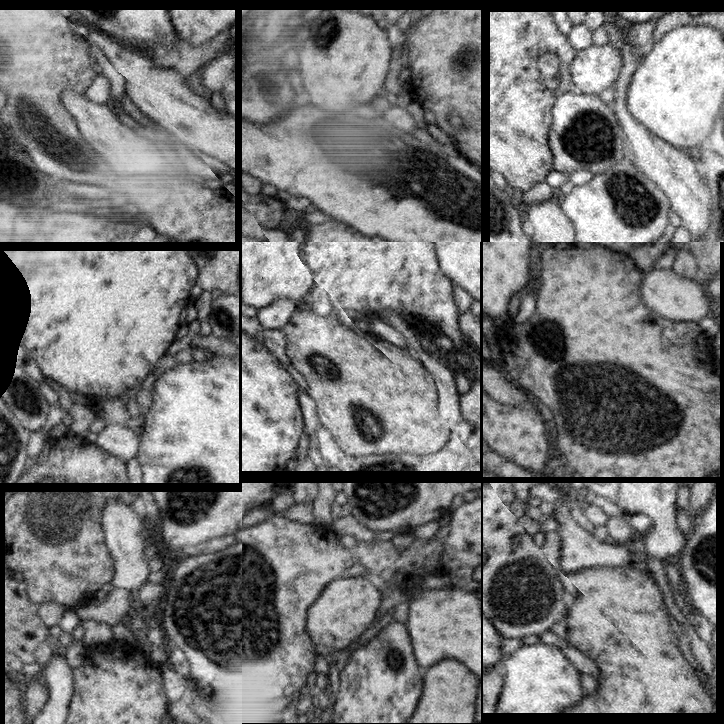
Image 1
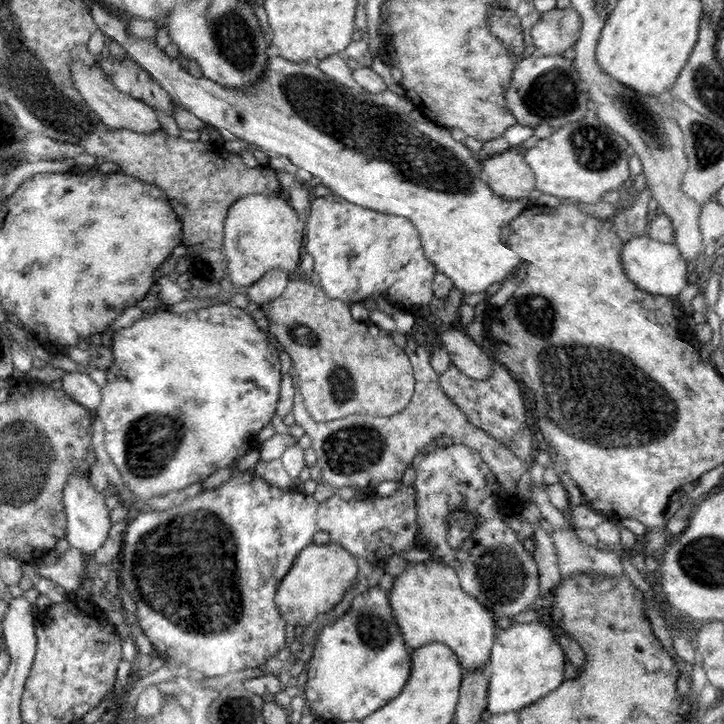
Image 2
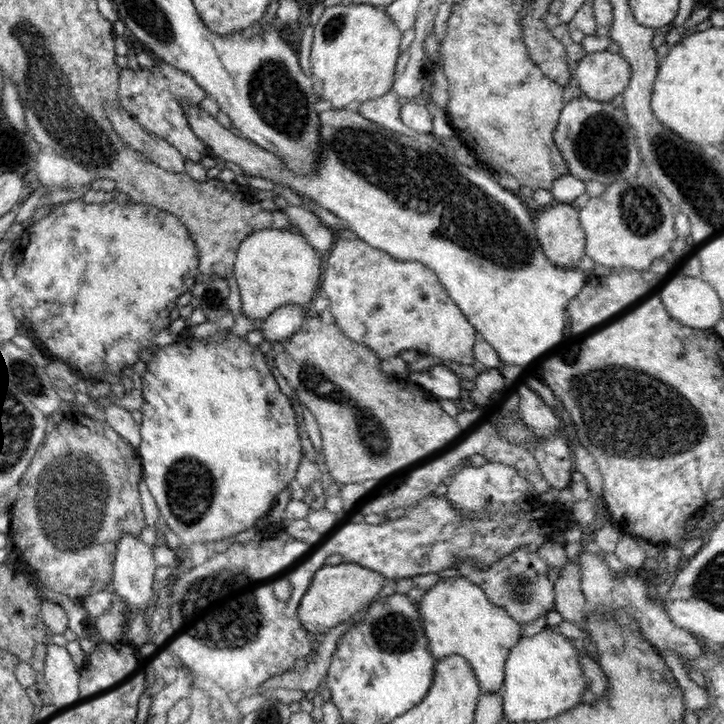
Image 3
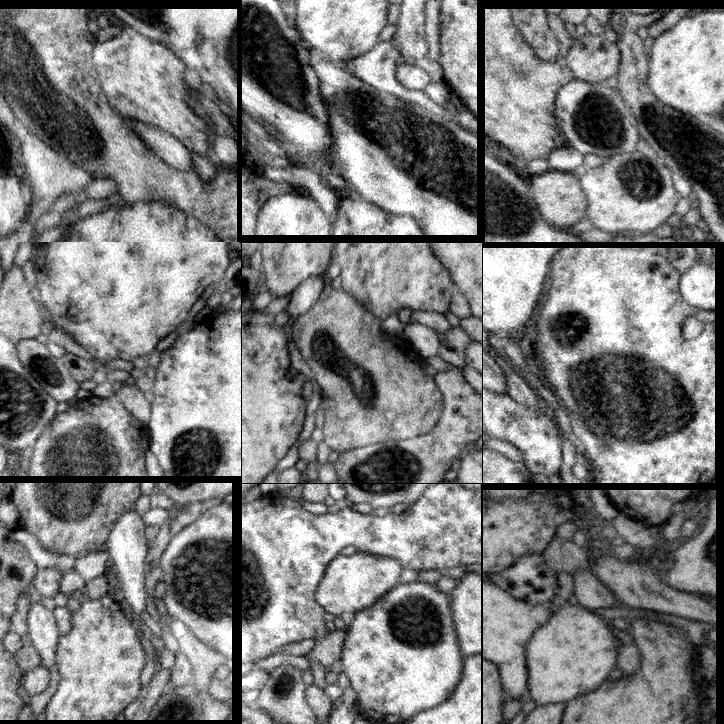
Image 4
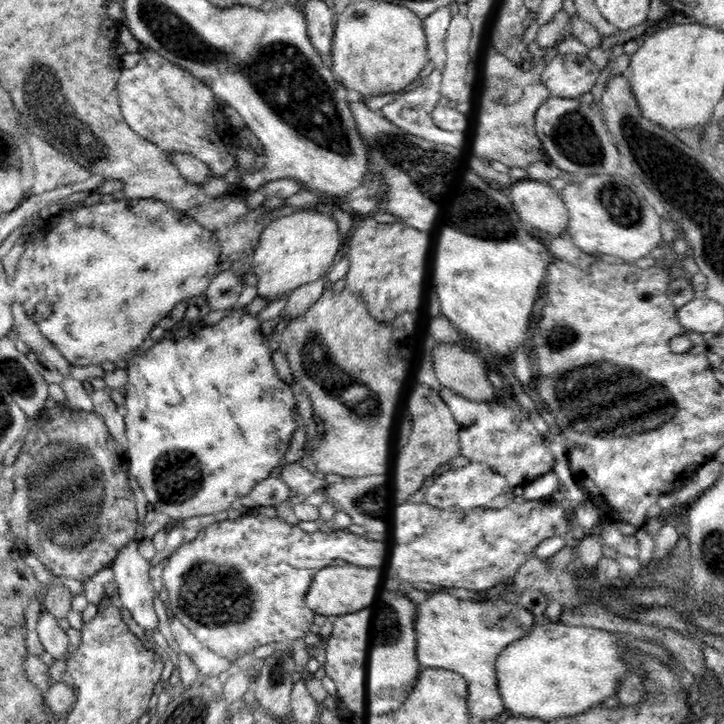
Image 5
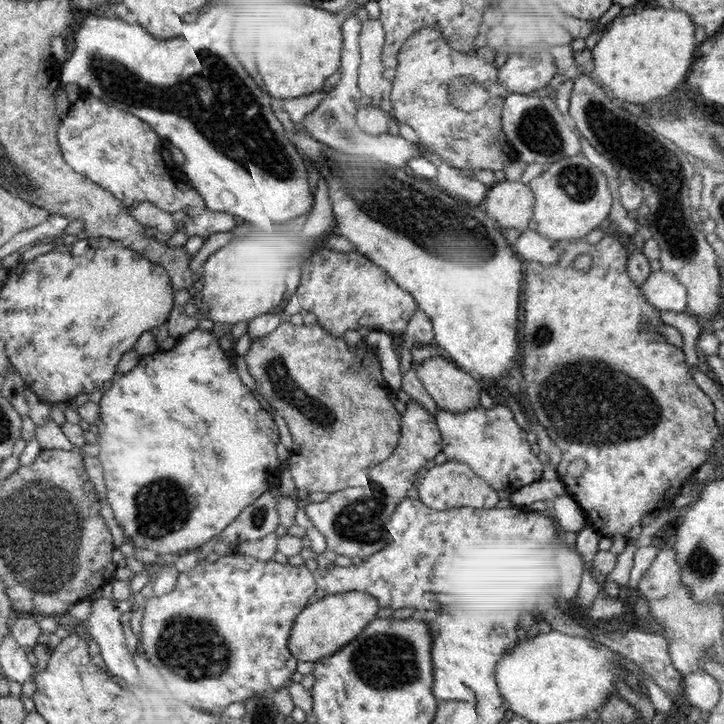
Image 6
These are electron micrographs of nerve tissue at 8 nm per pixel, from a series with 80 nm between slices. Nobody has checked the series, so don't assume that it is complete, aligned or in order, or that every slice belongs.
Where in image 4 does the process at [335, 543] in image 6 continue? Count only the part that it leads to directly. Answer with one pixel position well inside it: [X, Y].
[386, 473]

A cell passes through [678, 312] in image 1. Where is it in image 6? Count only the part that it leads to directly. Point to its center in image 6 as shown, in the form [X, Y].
[661, 290]

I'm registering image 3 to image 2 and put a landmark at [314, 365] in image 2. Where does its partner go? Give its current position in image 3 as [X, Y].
[335, 425]

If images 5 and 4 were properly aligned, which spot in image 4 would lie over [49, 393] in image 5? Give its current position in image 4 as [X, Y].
[77, 383]

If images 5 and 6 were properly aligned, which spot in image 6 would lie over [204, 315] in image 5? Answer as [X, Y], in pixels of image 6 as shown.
[167, 347]

